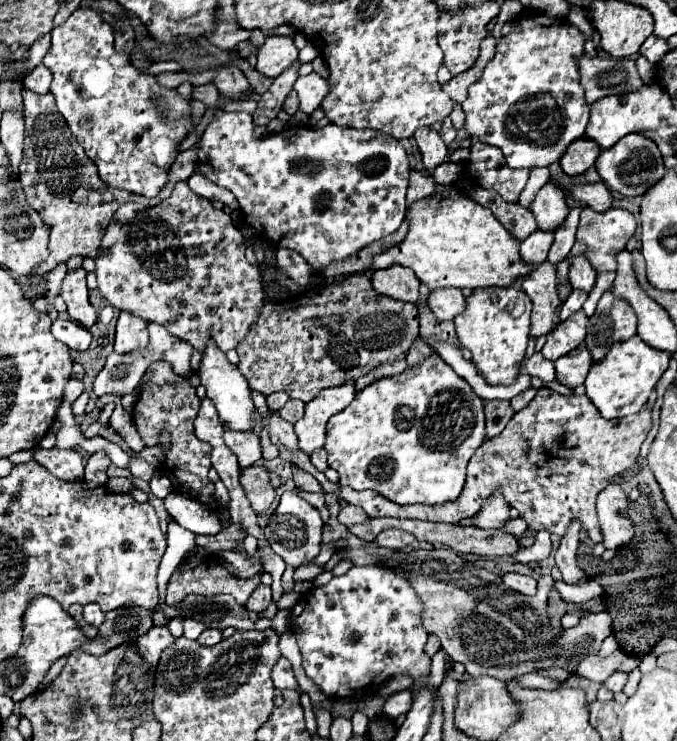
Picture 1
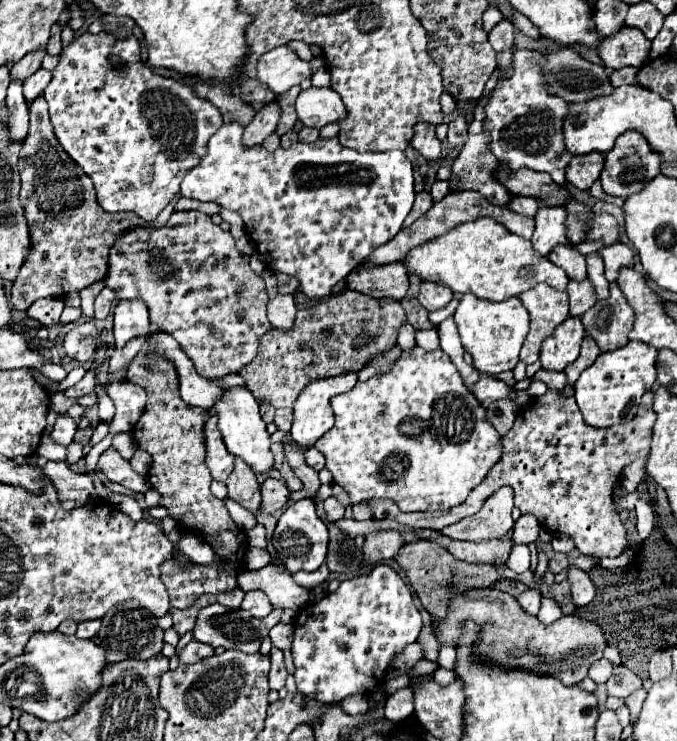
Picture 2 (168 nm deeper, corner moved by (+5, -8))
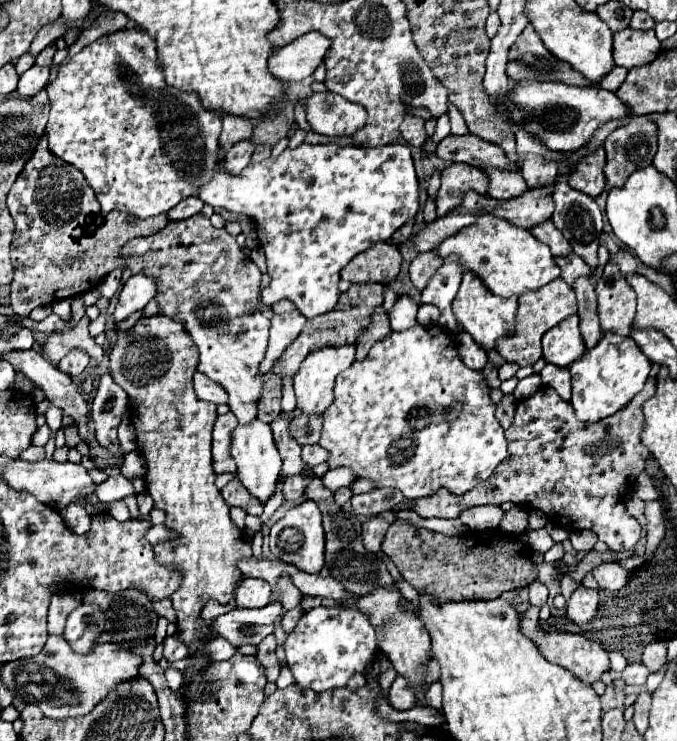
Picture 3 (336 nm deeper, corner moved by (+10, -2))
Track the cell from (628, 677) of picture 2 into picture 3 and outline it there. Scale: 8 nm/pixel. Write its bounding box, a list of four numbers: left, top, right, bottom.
[621,664,649,686]

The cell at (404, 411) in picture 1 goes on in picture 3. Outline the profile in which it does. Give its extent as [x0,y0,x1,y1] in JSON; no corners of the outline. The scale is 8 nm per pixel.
[319,324,507,500]

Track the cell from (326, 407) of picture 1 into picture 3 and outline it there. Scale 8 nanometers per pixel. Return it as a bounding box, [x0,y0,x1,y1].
[295,344,355,414]

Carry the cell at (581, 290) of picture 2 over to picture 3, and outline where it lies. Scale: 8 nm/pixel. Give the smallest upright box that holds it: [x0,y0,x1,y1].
[555,254,591,286]

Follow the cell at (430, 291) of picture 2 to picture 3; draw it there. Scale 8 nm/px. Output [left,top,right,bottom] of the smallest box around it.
[409,252,443,292]

